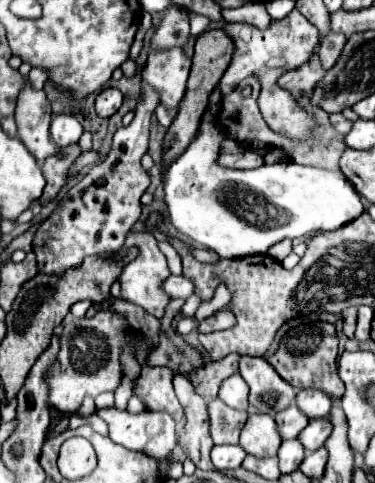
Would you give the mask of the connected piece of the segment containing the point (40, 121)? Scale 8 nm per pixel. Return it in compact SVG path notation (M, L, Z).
M28 78L18 96L16 124L20 140L24 146L28 146L40 164L44 158L60 152L56 144L50 142L50 102L46 98L46 92L34 90Z

